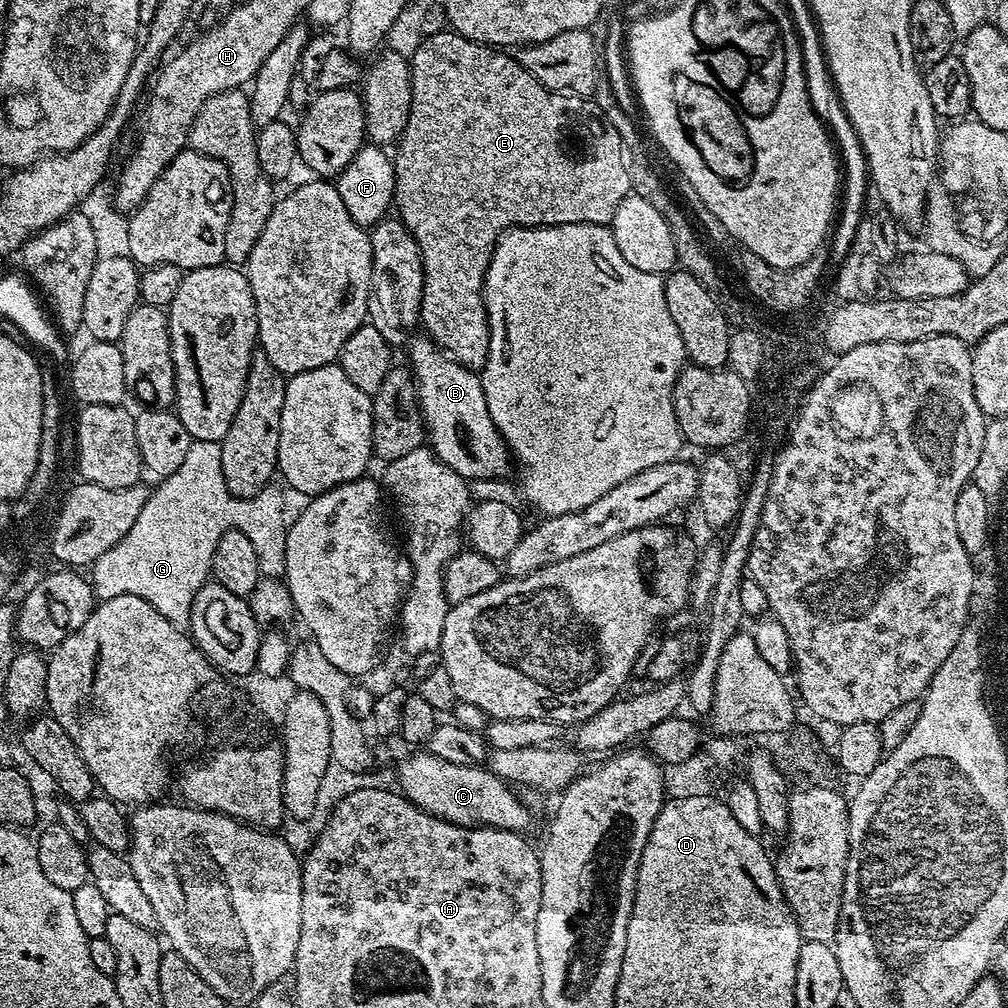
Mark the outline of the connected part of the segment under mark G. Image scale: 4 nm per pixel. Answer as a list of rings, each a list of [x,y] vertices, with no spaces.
[[[193,440],[186,453],[186,462],[182,462],[174,474],[163,477],[157,484],[160,485],[151,489],[146,506],[142,506],[142,514],[138,514],[134,526],[130,526],[127,534],[90,566],[90,583],[97,601],[109,600],[122,594],[134,594],[150,602],[150,606],[154,606],[154,610],[158,610],[158,614],[162,614],[170,623],[187,625],[195,594],[212,576],[214,550],[218,550],[218,542],[231,528],[240,530],[254,540],[255,548],[264,556],[267,575],[278,576],[283,573],[286,536],[310,499],[304,492],[290,486],[284,476],[273,476],[270,483],[252,499],[242,499],[226,486],[219,443]]]

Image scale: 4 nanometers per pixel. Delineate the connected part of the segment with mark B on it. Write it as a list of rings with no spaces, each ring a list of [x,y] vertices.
[[[431,338],[423,339],[411,341],[413,344],[408,352],[407,363],[414,377],[414,396],[418,401],[426,440],[432,453],[469,482],[492,480],[495,476],[506,475],[510,449],[494,426],[494,418],[490,418],[479,375],[453,360]]]

